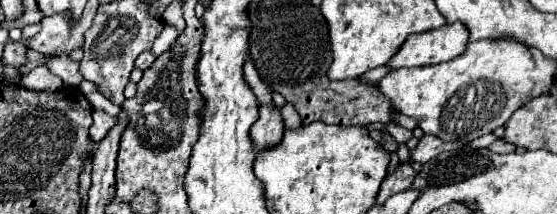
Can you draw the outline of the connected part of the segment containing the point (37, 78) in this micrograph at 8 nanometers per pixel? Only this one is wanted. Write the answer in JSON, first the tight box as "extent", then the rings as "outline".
{"extent":[19,67,63,91],"outline":[[[35,67],[29,75],[23,75],[19,85],[29,91],[59,91],[63,87],[61,77],[53,75],[47,67]]]}

